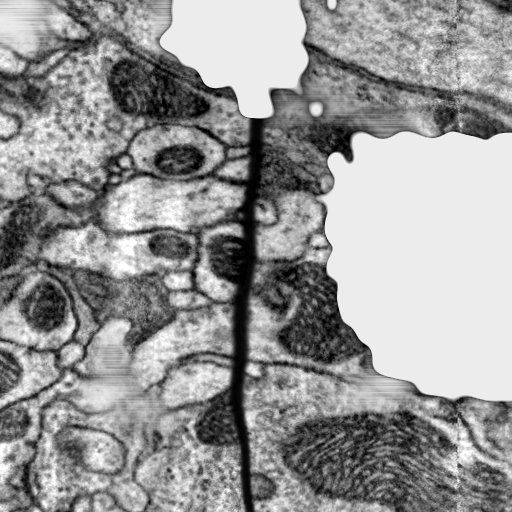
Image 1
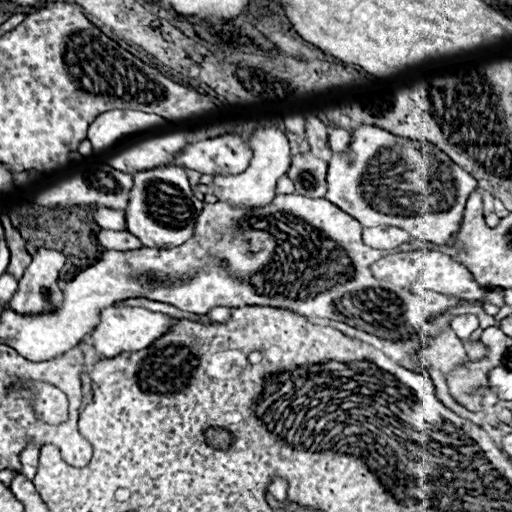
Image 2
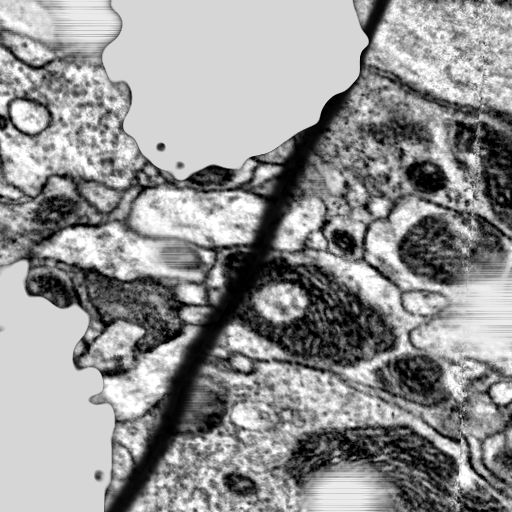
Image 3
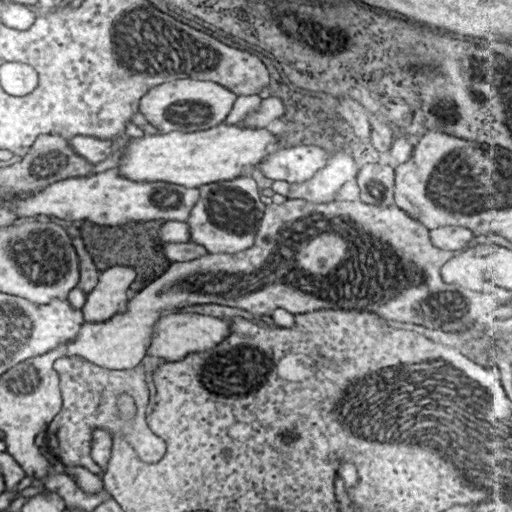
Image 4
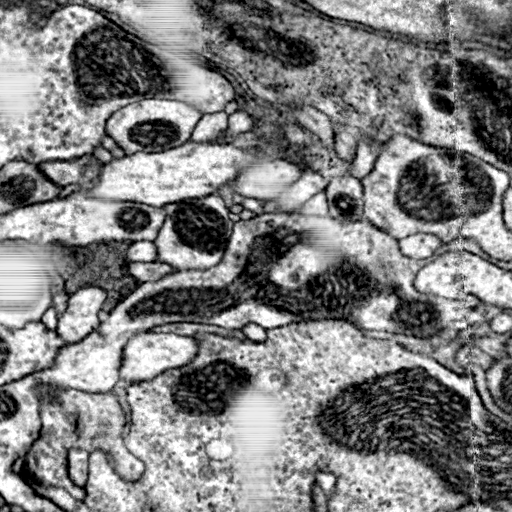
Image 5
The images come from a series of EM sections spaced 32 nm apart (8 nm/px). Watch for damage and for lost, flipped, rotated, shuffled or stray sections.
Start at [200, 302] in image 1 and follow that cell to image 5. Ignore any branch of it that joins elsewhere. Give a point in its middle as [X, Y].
[144, 272]

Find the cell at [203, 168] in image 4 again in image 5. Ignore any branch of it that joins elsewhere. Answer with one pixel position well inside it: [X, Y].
[193, 170]

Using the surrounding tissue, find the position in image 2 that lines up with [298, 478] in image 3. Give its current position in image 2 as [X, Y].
[268, 424]

